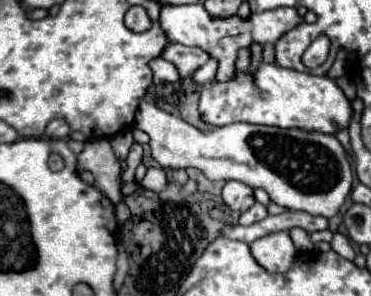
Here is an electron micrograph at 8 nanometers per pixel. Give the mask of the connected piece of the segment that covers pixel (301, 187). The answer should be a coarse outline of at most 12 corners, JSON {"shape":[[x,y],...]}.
{"shape":[[147,100],[163,168],[263,188],[333,218],[351,192],[335,136],[245,122],[201,132]]}

